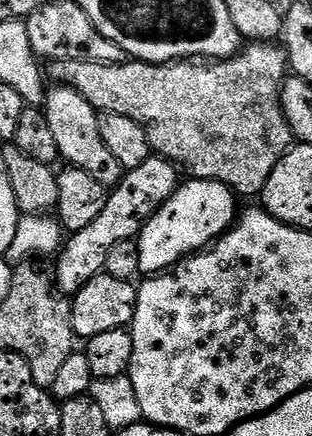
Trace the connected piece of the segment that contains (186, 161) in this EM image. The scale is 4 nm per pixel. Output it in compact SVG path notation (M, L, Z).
M248 43L241 48L236 56L216 59L211 63L197 63L192 59L167 61L161 65L135 59L126 59L120 65L111 65L110 63L102 63L101 61L53 61L46 69L47 76L51 80L53 77L53 82L56 85L65 85L71 89L78 90L82 95L82 99L86 99L86 103L90 103L95 107L97 113L126 115L126 119L134 119L134 123L138 123L146 131L146 139L150 139L150 147L155 156L164 157L166 160L172 162L173 165L183 170L185 174L188 172L188 175L191 175L195 180L217 181L226 187L230 187L232 192L241 198L253 197L253 199L259 198L260 192L266 187L266 179L270 179L270 171L274 171L274 167L278 167L280 160L287 155L289 149L294 144L292 128L286 123L284 112L280 106L279 92L275 88L271 89L268 85L256 85L256 73L280 73L279 75L284 75L288 72L287 52L276 43Z

